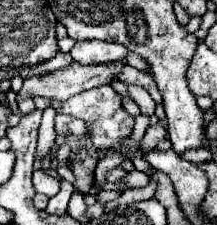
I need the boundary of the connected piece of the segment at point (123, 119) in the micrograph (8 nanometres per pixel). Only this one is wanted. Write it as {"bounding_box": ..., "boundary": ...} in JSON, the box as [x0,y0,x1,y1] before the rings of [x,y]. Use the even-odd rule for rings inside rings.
{"bounding_box":[51,85,134,149],"boundary":[[[112,85],[94,87],[70,97],[68,101],[51,100],[51,106],[56,109],[56,113],[66,113],[72,117],[80,117],[84,121],[94,121],[90,129],[90,139],[98,149],[110,149],[116,141],[130,137],[132,127],[134,127],[134,117],[128,115],[128,111],[122,105],[122,97],[112,89]]]}

